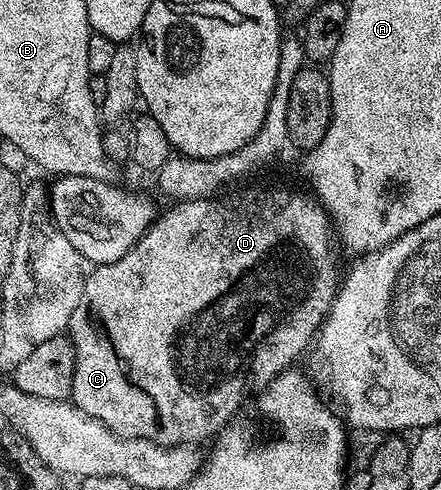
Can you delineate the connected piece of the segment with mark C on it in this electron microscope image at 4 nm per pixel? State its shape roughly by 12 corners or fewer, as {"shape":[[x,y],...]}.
{"shape":[[91,304],[70,318],[71,402],[113,434],[153,430],[143,388],[119,368]]}

